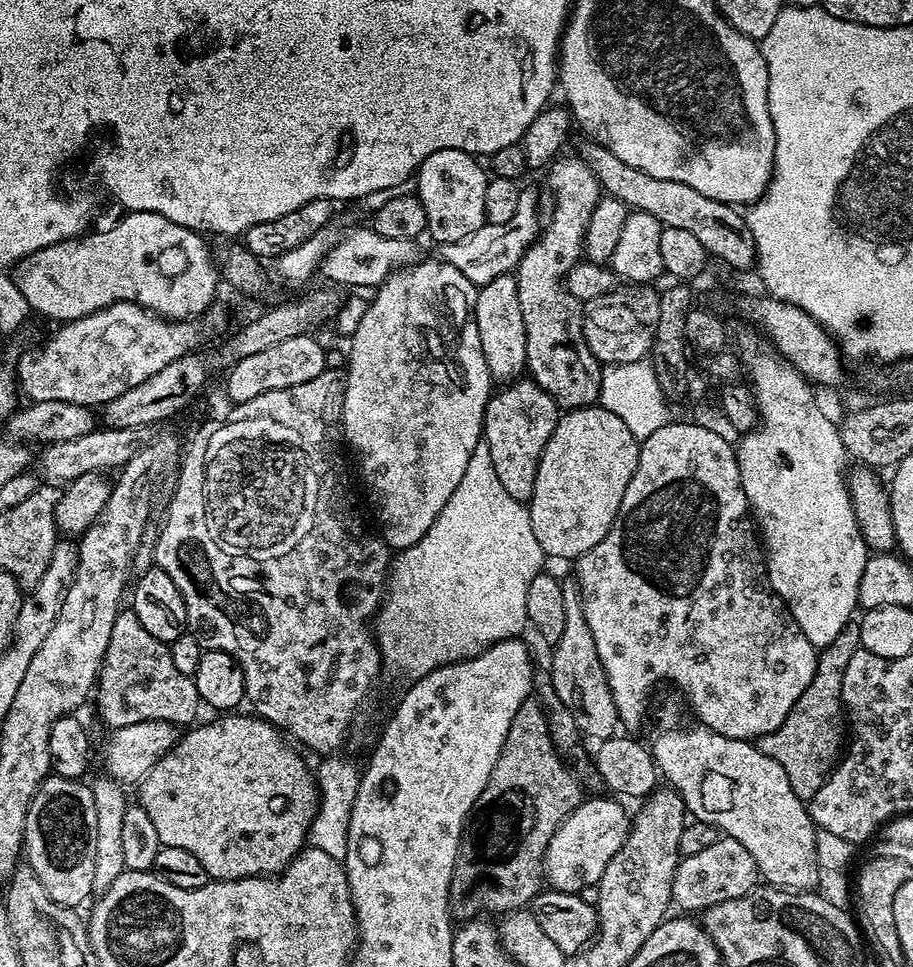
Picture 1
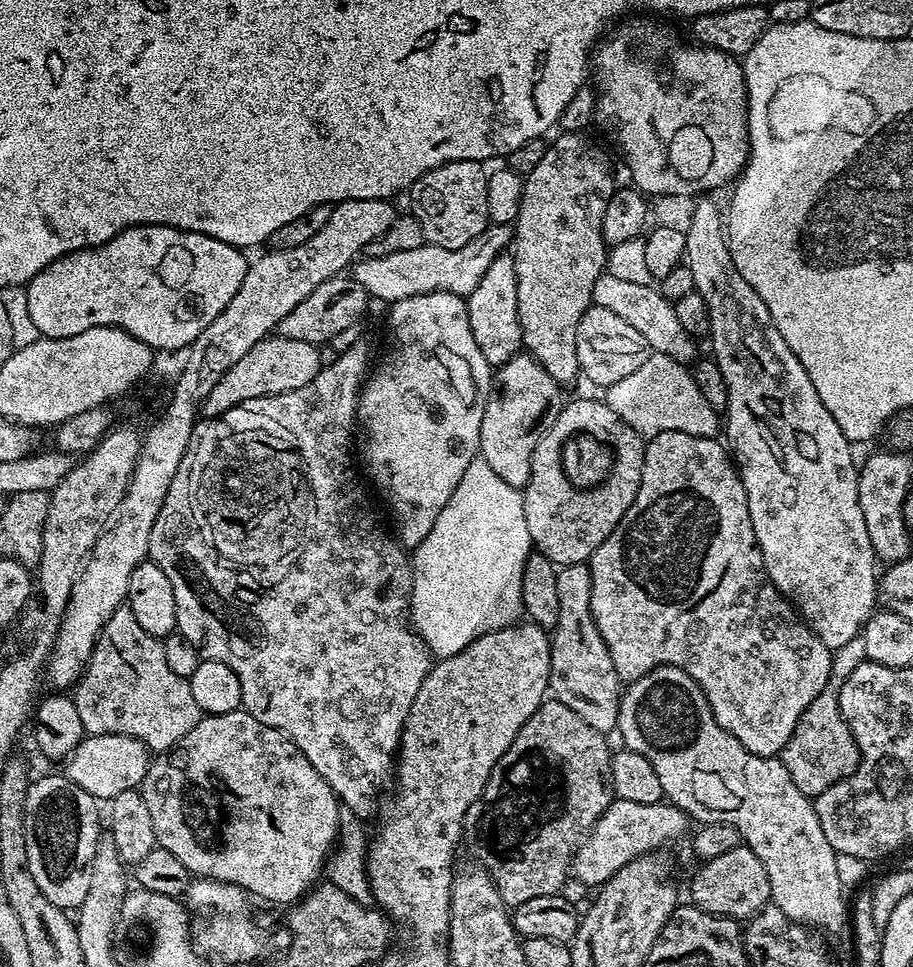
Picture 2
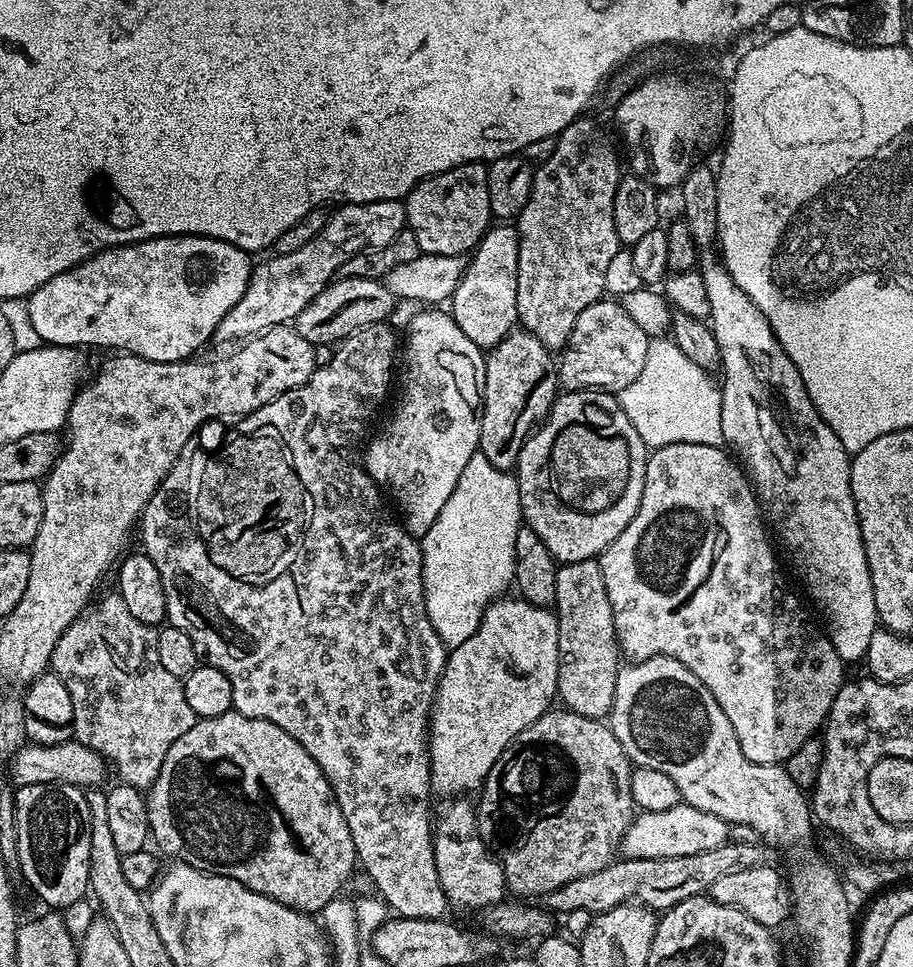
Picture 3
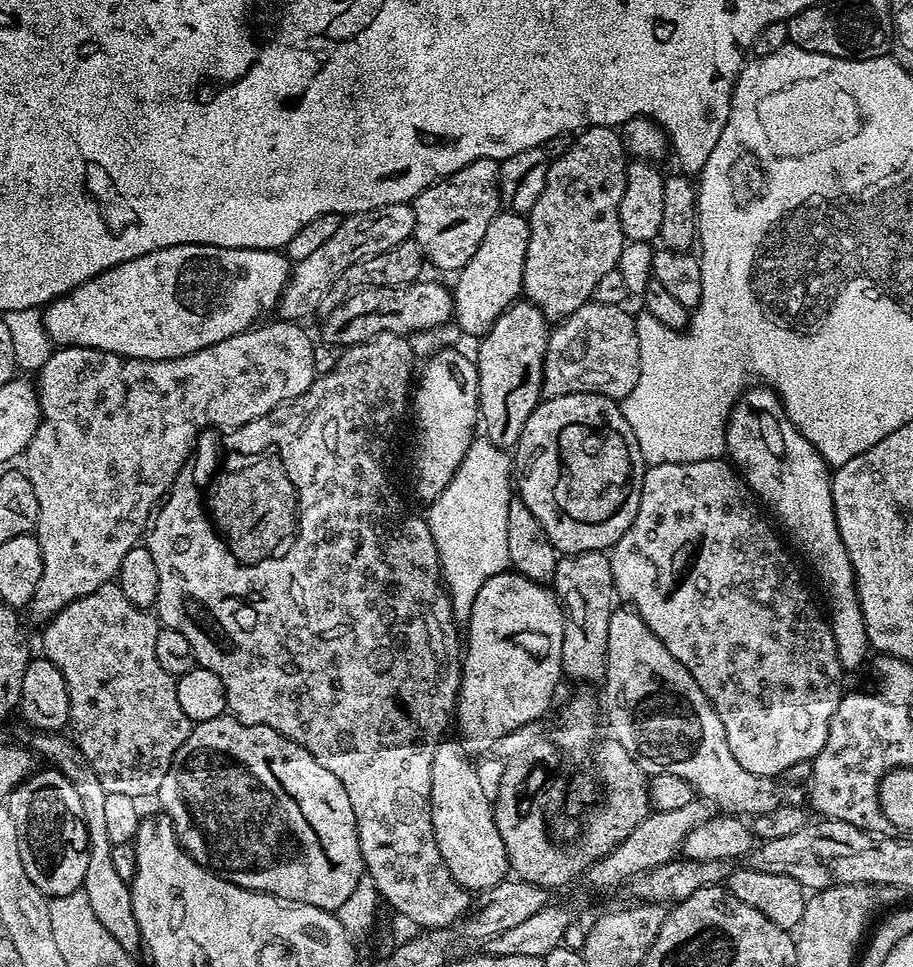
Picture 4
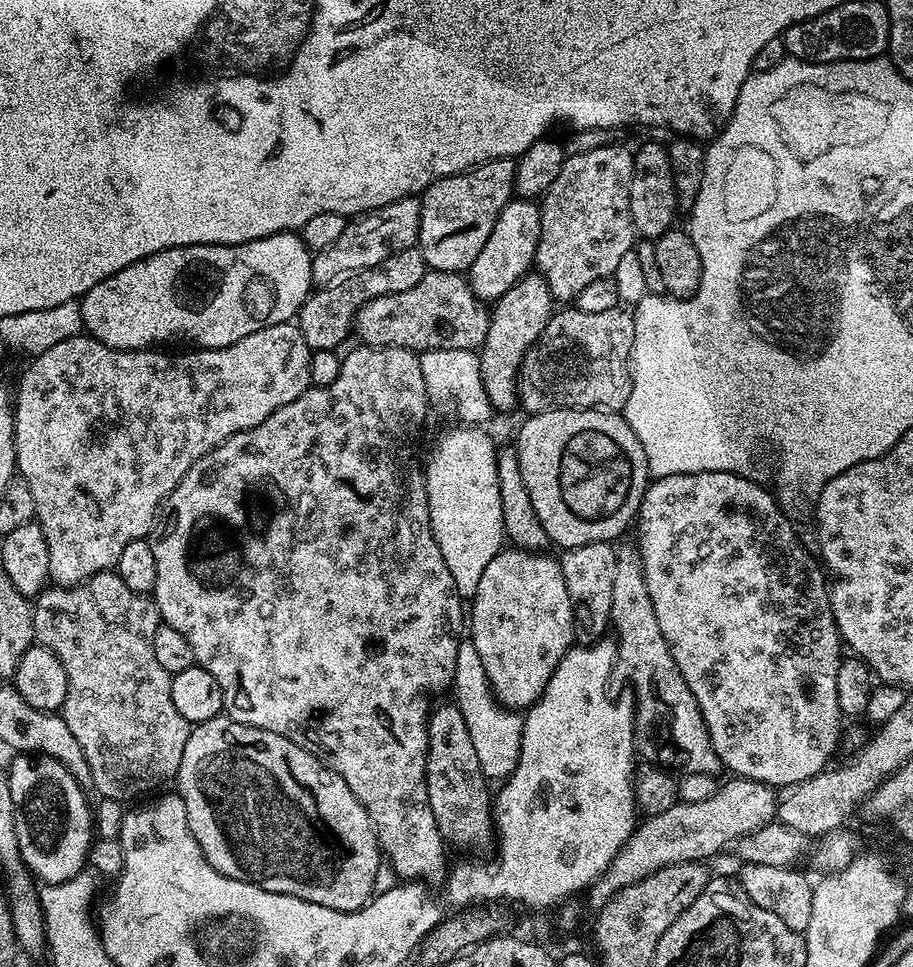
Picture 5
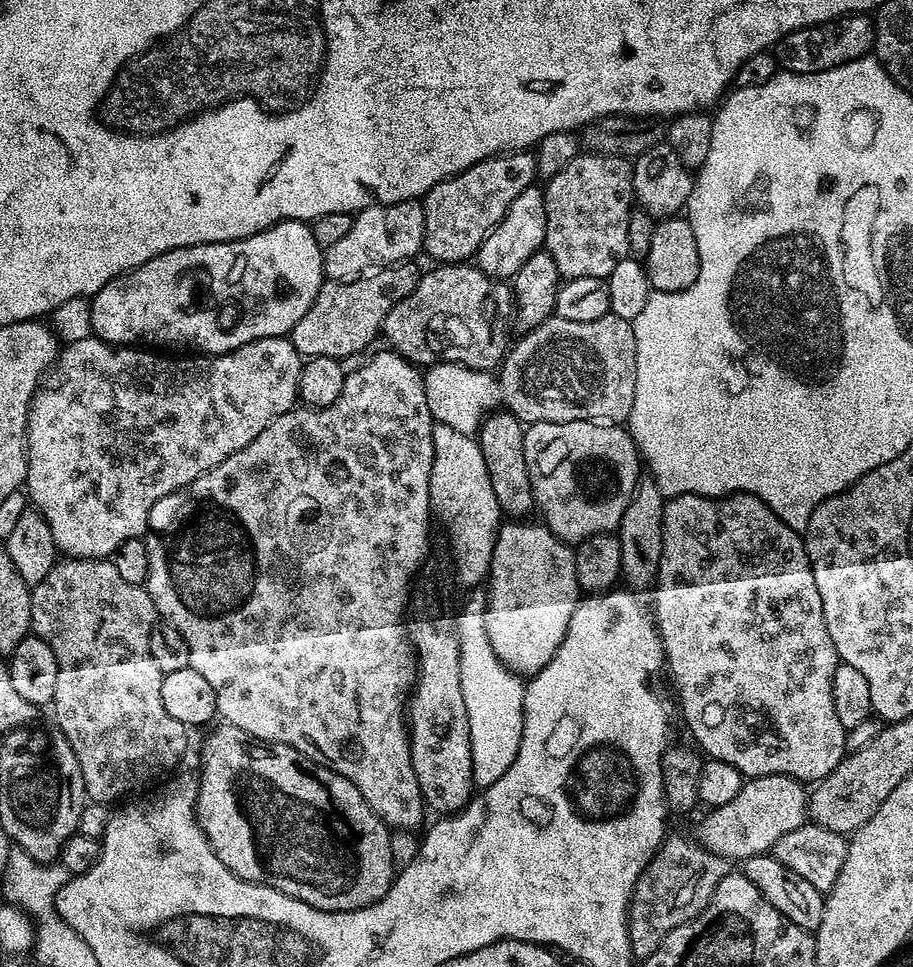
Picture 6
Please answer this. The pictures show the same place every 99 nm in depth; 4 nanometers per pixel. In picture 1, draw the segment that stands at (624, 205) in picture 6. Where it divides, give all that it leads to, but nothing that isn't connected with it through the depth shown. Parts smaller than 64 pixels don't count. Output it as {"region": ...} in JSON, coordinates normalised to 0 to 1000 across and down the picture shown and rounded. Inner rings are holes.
{"region":[[[618,159],[606,165],[598,175],[598,181],[600,194],[605,198],[605,212],[600,215],[600,224],[595,224],[591,243],[575,259],[563,278],[567,296],[567,316],[572,316],[572,333],[576,337],[576,385],[586,397],[594,399],[594,403],[602,407],[602,412],[607,412],[607,416],[614,423],[643,422],[656,415],[659,377],[651,370],[646,358],[642,358],[636,311],[622,302],[617,289],[630,273],[636,272],[641,264],[640,247],[646,234],[646,221],[651,221],[651,213],[655,213],[659,195],[646,172],[642,172],[642,168],[631,159]]]}

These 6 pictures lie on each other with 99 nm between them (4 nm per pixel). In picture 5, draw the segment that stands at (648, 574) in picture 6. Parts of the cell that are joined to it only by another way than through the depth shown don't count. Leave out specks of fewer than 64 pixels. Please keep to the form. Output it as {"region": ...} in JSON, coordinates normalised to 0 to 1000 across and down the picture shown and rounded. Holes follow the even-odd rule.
{"region":[[[696,562],[674,564],[675,584],[673,585],[673,623],[670,624],[669,648],[675,649],[673,665],[675,667],[676,696],[683,695],[686,702],[692,706],[697,715],[694,719],[694,735],[697,737],[697,777],[705,782],[711,791],[722,792],[742,799],[790,797],[791,791],[782,771],[778,767],[778,759],[773,755],[773,747],[769,743],[769,734],[756,718],[756,709],[747,701],[743,689],[732,671],[729,660],[721,647],[721,639],[716,635],[716,623],[712,623],[712,610],[708,610],[705,586],[701,580],[701,568]]]}

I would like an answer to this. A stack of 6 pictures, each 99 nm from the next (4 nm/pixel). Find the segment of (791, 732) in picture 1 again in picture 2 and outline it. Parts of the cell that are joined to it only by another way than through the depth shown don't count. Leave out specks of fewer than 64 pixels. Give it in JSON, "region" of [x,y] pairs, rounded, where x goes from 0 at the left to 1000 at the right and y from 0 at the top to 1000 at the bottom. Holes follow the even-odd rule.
{"region":[[[944,656],[936,658],[930,664],[927,664],[926,668],[920,668],[912,673],[910,701],[906,703],[905,709],[900,711],[900,718],[896,718],[896,722],[892,722],[892,726],[887,726],[887,730],[883,730],[878,743],[874,743],[872,756],[875,760],[865,767],[861,767],[861,771],[857,775],[852,783],[861,792],[863,798],[871,799],[873,797],[872,794],[889,794],[893,792],[894,782],[898,782],[903,778],[903,774],[898,769],[905,768],[911,761],[911,757],[907,753],[917,753],[926,763],[932,762],[933,756],[929,748],[922,743],[922,734],[920,733],[922,705],[950,679],[949,662]],[[875,772],[881,774],[882,782],[876,779]]]}

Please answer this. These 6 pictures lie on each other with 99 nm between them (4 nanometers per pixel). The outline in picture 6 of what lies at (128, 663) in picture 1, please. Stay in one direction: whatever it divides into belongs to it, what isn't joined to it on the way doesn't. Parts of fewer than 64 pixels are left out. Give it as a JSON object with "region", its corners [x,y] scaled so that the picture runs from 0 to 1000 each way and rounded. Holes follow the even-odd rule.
{"region":[[[66,577],[55,594],[37,605],[34,614],[35,654],[59,672],[64,685],[64,705],[59,708],[55,735],[61,739],[60,752],[77,767],[85,784],[95,826],[122,832],[123,827],[135,828],[139,819],[187,799],[206,774],[207,754],[195,743],[186,743],[177,726],[181,695],[173,693],[164,677],[164,651],[173,638],[161,607],[137,602],[122,578]]]}

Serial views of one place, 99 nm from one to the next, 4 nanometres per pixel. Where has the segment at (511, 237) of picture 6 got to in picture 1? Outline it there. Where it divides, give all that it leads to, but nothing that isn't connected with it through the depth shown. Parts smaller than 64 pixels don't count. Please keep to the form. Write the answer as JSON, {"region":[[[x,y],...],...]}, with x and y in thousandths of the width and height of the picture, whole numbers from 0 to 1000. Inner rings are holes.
{"region":[[[553,283],[525,295],[521,303],[521,332],[528,366],[532,366],[532,378],[540,394],[571,392],[576,385],[576,337],[572,333],[572,316],[567,316],[564,284]]]}

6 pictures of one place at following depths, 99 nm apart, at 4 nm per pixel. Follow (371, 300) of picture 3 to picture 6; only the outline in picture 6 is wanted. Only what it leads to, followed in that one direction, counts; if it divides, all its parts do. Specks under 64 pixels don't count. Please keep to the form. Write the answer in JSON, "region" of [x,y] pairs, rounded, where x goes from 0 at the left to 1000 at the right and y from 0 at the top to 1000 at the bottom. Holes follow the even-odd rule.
{"region":[[[517,271],[483,272],[479,281],[465,280],[458,296],[427,325],[423,325],[418,340],[430,361],[450,376],[470,378],[482,373],[495,373],[521,384],[542,382],[551,373],[558,359],[556,342],[563,339],[563,307],[560,297],[551,290],[535,285]]]}

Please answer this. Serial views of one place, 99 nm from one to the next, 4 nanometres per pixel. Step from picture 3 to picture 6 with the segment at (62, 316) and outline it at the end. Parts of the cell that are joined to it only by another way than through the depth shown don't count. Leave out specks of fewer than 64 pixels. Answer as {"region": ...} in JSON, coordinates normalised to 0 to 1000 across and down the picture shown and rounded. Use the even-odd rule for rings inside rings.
{"region":[[[311,228],[264,248],[192,256],[136,281],[100,307],[101,346],[128,358],[149,358],[154,355],[152,352],[198,356],[202,360],[215,356],[216,365],[241,368],[283,350],[315,347],[326,329],[340,321],[356,289],[355,257],[344,250],[341,231]]]}

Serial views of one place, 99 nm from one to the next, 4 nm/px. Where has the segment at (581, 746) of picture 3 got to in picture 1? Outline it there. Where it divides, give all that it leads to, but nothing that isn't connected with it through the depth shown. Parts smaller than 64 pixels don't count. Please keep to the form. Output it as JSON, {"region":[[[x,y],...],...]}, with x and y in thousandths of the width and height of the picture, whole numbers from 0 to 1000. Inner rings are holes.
{"region":[[[581,722],[576,726],[572,726],[572,730],[567,730],[567,738],[563,738],[563,747],[559,747],[559,755],[554,759],[554,767],[550,771],[550,780],[537,800],[537,809],[532,809],[532,817],[528,817],[528,821],[524,821],[524,829],[519,829],[517,843],[508,854],[508,861],[504,863],[504,884],[499,887],[497,904],[493,912],[493,938],[496,948],[501,952],[512,953],[529,948],[531,945],[539,945],[535,943],[555,945],[577,940],[582,936],[583,930],[593,922],[594,915],[597,913],[596,884],[598,883],[598,875],[602,871],[602,867],[607,867],[607,858],[611,858],[613,851],[634,834],[636,826],[637,812],[630,797],[620,789],[619,783],[609,777],[607,767],[602,763],[600,743],[590,723]]]}

